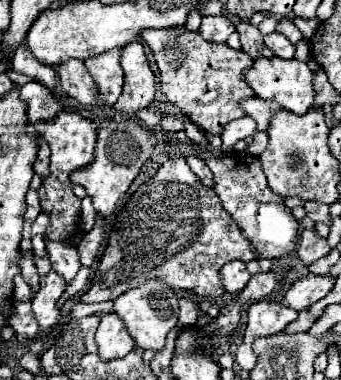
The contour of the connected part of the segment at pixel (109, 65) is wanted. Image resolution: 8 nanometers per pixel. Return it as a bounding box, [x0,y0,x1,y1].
[86,48,124,106]

